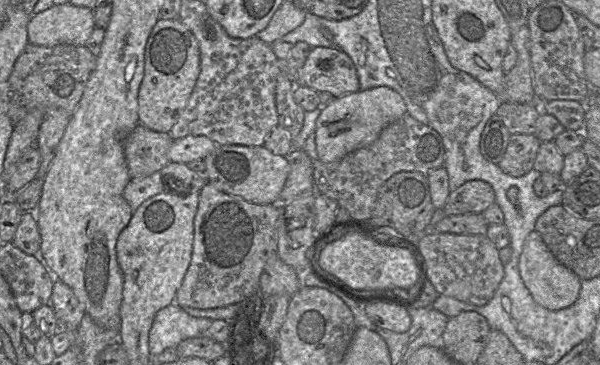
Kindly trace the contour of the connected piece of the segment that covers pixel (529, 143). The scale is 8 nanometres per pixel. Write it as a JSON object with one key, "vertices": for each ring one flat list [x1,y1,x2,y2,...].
{"vertices":[[512,134,505,154,498,164,500,169,512,176,521,177,533,169,541,141,535,134]]}

